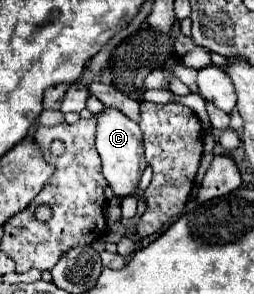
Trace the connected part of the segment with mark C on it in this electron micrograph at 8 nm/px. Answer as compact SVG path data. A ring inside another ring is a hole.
M107 107L97 117L97 153L103 161L103 177L107 179L109 187L117 197L129 197L137 195L137 185L141 179L143 169L147 167L145 153L143 153L143 135L137 123L133 123L129 117L125 117L119 109Z

